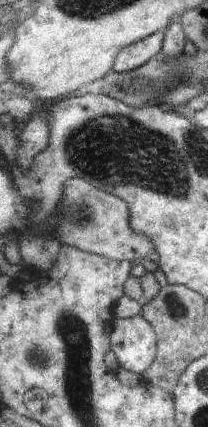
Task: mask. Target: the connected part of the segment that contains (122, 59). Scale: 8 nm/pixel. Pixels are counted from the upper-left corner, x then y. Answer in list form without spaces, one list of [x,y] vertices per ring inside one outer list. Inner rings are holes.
[[[159,30],[149,37],[143,38],[141,42],[127,46],[117,55],[113,70],[117,73],[125,73],[131,72],[139,66],[147,65],[150,59],[161,53],[165,35],[166,30]]]

